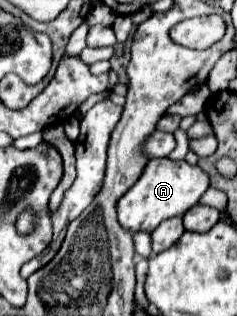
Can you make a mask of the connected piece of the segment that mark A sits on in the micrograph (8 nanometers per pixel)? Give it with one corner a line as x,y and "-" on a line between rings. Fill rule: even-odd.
151,159
137,183
119,199
117,217
127,229
151,233
161,221
171,217
181,217
187,209
199,203
201,195
209,189
209,175
199,165
189,165
187,161
175,159

